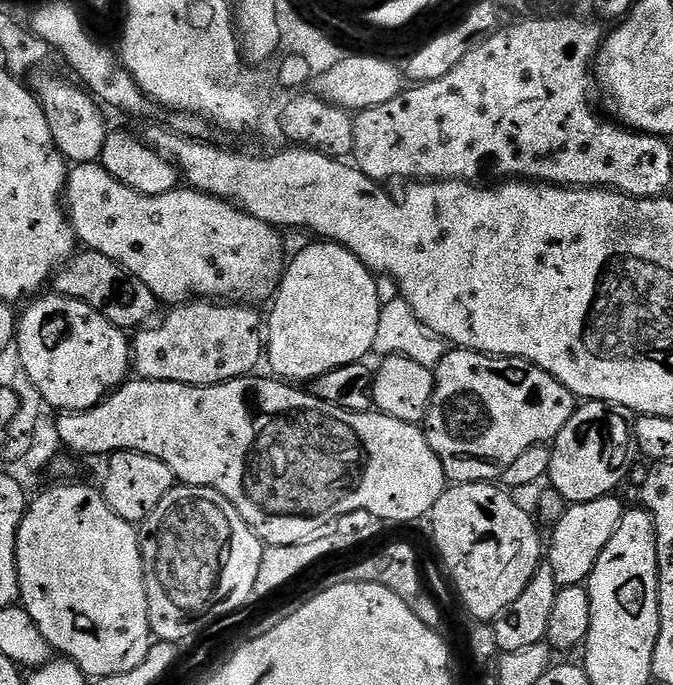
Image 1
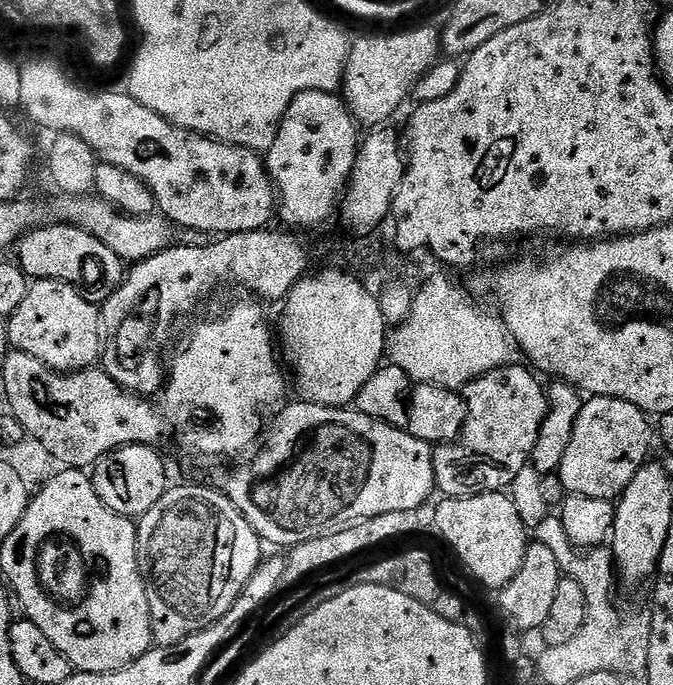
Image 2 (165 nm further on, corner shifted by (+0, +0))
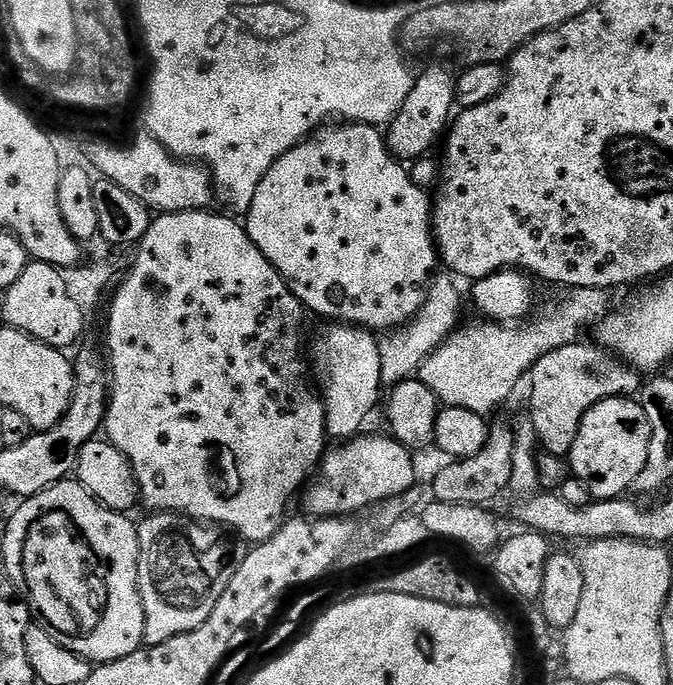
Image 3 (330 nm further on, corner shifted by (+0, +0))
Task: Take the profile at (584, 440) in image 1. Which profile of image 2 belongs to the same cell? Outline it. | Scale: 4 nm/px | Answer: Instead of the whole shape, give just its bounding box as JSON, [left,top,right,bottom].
[559,396,654,501]

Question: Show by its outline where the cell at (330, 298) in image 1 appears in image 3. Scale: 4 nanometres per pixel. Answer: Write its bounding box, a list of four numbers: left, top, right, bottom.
[310,322,381,442]

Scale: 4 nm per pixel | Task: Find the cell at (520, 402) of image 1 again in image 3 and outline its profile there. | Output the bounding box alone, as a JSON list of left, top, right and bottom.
[430,423,514,506]

